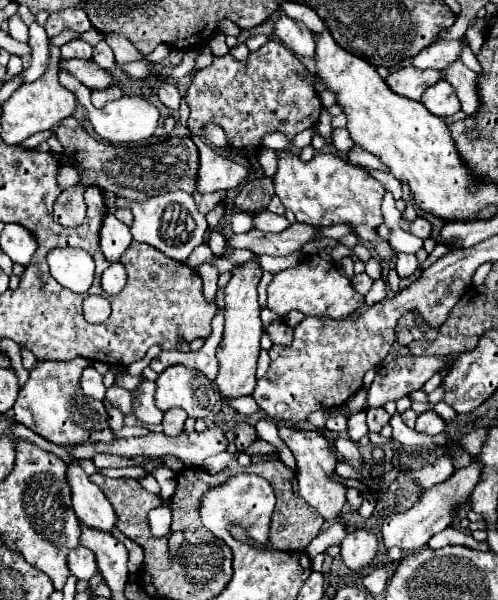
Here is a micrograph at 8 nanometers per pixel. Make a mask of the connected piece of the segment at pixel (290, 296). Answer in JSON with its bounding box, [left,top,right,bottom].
[267,255,363,321]

